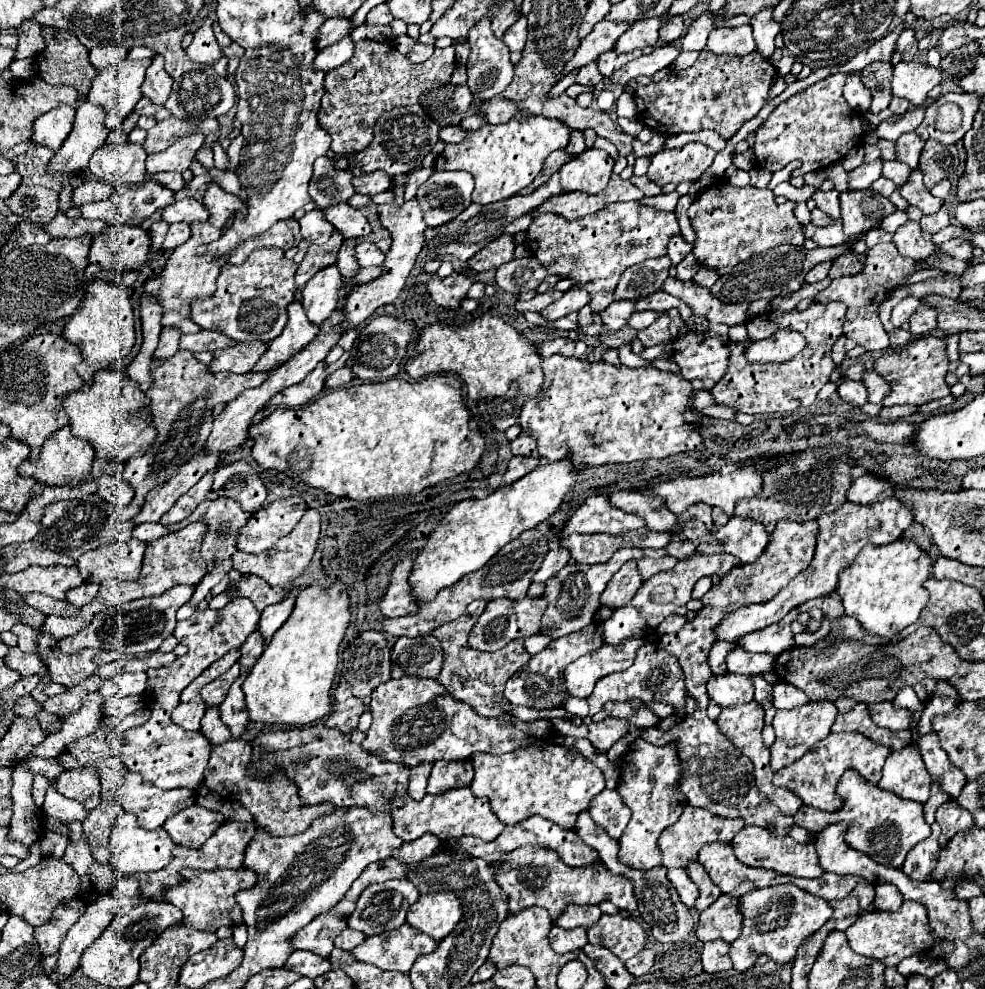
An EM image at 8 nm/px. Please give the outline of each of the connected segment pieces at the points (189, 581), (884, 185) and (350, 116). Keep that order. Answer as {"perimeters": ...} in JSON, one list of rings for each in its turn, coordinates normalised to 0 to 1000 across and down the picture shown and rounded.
{"perimeters":[[[[195,529],[179,539],[173,539],[169,543],[162,543],[160,547],[152,549],[148,553],[148,561],[146,561],[146,571],[144,571],[144,579],[138,587],[104,587],[102,589],[102,600],[97,602],[97,606],[93,606],[93,610],[85,612],[81,616],[81,620],[77,624],[47,624],[45,630],[45,638],[49,638],[53,644],[57,646],[65,646],[71,642],[77,642],[79,638],[83,638],[97,620],[108,618],[112,614],[120,614],[126,612],[130,608],[136,606],[144,606],[144,604],[158,604],[171,596],[175,596],[177,592],[199,592],[203,589],[203,585],[209,581],[209,569],[203,563],[203,547],[205,547],[205,537],[207,537],[207,529]]],[[[893,179],[893,181],[889,181],[889,183],[883,187],[883,191],[885,191],[885,193],[891,193],[891,195],[897,197],[897,199],[904,199],[904,195],[910,191],[910,187],[908,187],[904,181]]],[[[368,39],[361,43],[359,56],[353,64],[345,66],[331,74],[329,80],[329,100],[323,116],[325,128],[333,132],[337,139],[337,153],[339,155],[355,155],[368,153],[378,143],[378,128],[382,120],[404,106],[418,106],[424,104],[428,98],[430,84],[445,82],[455,84],[459,72],[463,68],[461,48],[441,50],[439,58],[430,64],[416,64],[412,56],[408,56],[398,41],[380,41]]]]}

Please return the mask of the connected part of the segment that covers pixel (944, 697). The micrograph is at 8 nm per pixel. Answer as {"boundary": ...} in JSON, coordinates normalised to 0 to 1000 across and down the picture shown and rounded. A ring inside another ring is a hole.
{"boundary":[[[958,687],[950,689],[948,705],[940,711],[940,715],[938,715],[938,719],[936,719],[936,725],[934,725],[930,743],[934,745],[934,743],[948,741],[946,727],[948,727],[950,723],[958,723],[958,721],[966,719],[966,715],[973,715],[973,711],[975,711],[975,703],[973,703],[973,699],[969,699],[966,691],[958,691]]]}

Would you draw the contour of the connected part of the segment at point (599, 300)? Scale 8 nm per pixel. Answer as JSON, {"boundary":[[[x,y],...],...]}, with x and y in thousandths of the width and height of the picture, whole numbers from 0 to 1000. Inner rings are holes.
{"boundary":[[[642,203],[642,205],[621,205],[613,211],[601,215],[601,217],[595,217],[595,219],[589,219],[585,223],[575,223],[562,215],[550,215],[536,230],[536,250],[540,252],[542,260],[550,266],[550,270],[556,276],[581,284],[581,292],[593,290],[599,296],[597,308],[601,310],[601,314],[605,314],[605,319],[609,319],[609,314],[613,314],[623,304],[621,296],[625,292],[625,286],[627,286],[631,274],[642,268],[654,266],[656,262],[676,258],[678,242],[686,236],[690,236],[690,232],[688,232],[688,221],[684,215],[666,213],[648,203]]]}

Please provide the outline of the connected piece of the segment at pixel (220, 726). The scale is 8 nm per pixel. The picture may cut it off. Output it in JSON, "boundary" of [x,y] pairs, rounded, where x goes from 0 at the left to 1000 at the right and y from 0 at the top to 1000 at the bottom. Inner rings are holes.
{"boundary":[[[211,715],[211,717],[209,717],[209,723],[205,725],[203,741],[207,741],[207,745],[209,745],[215,753],[223,753],[223,751],[236,747],[231,735],[225,731],[225,727],[223,727],[223,723],[221,723],[221,715]]]}

